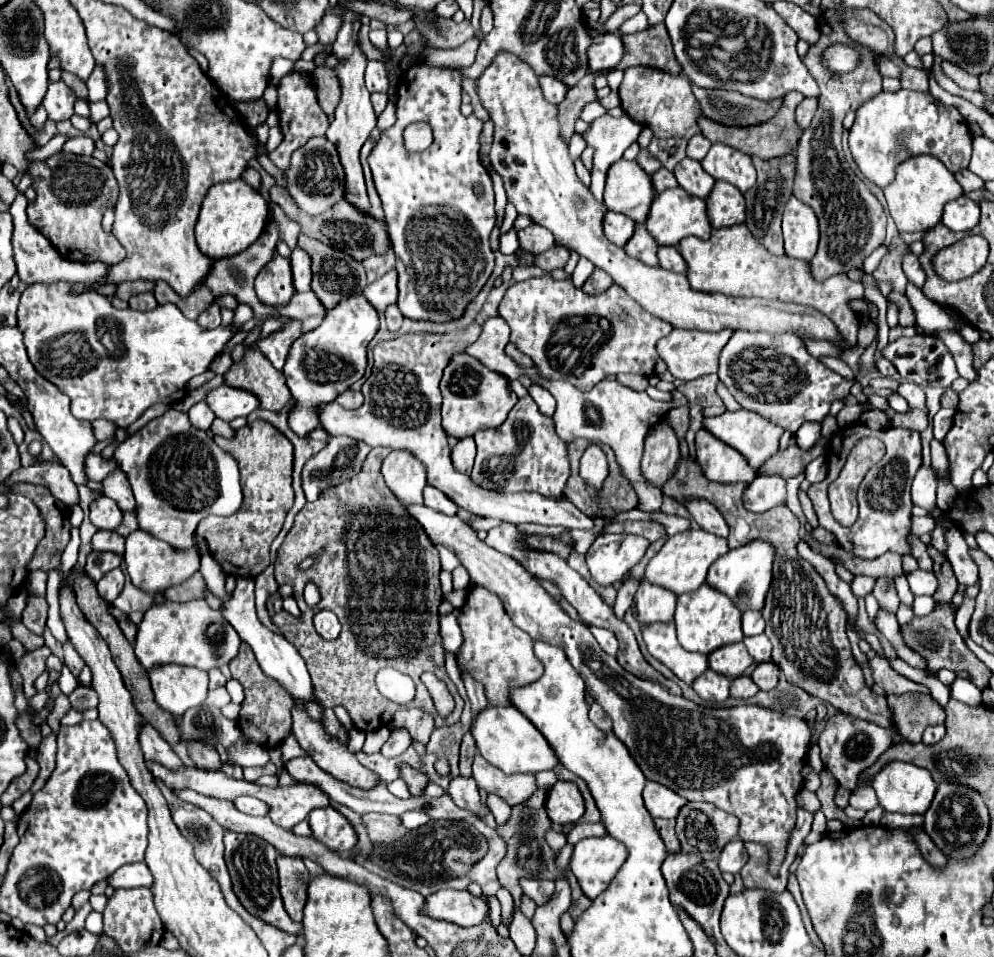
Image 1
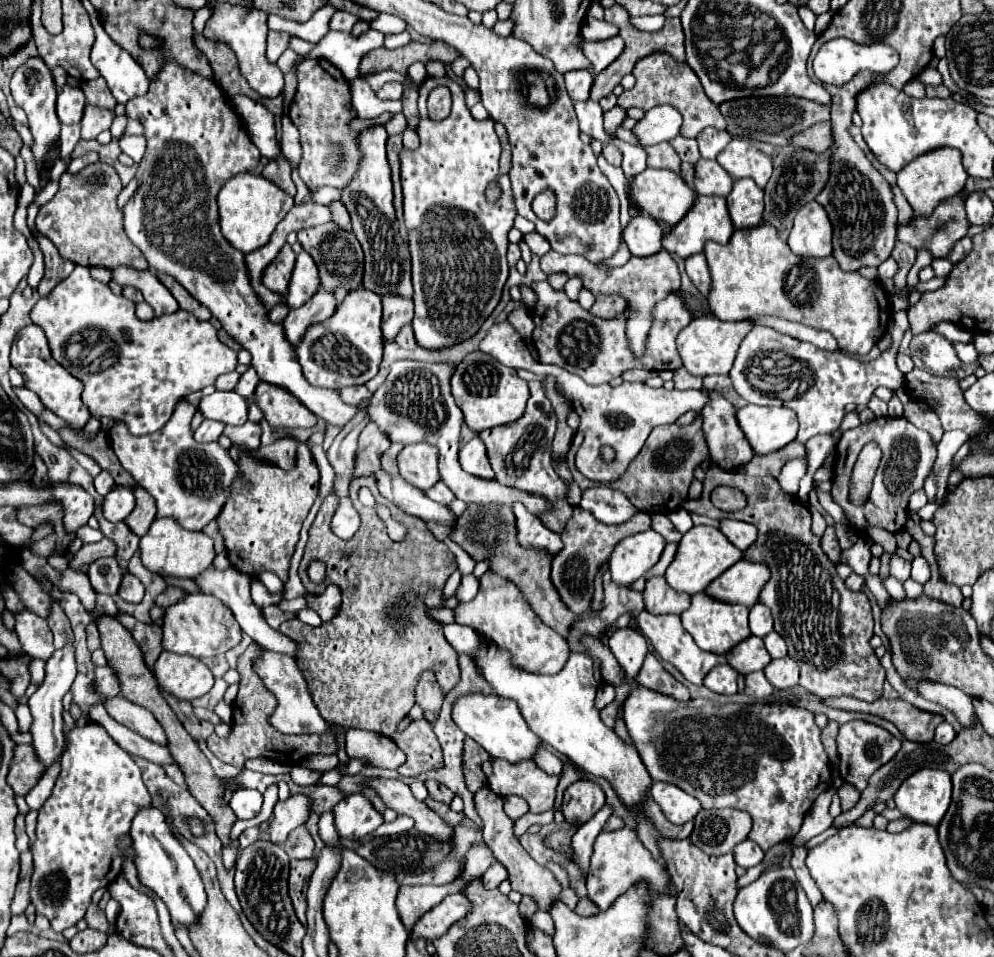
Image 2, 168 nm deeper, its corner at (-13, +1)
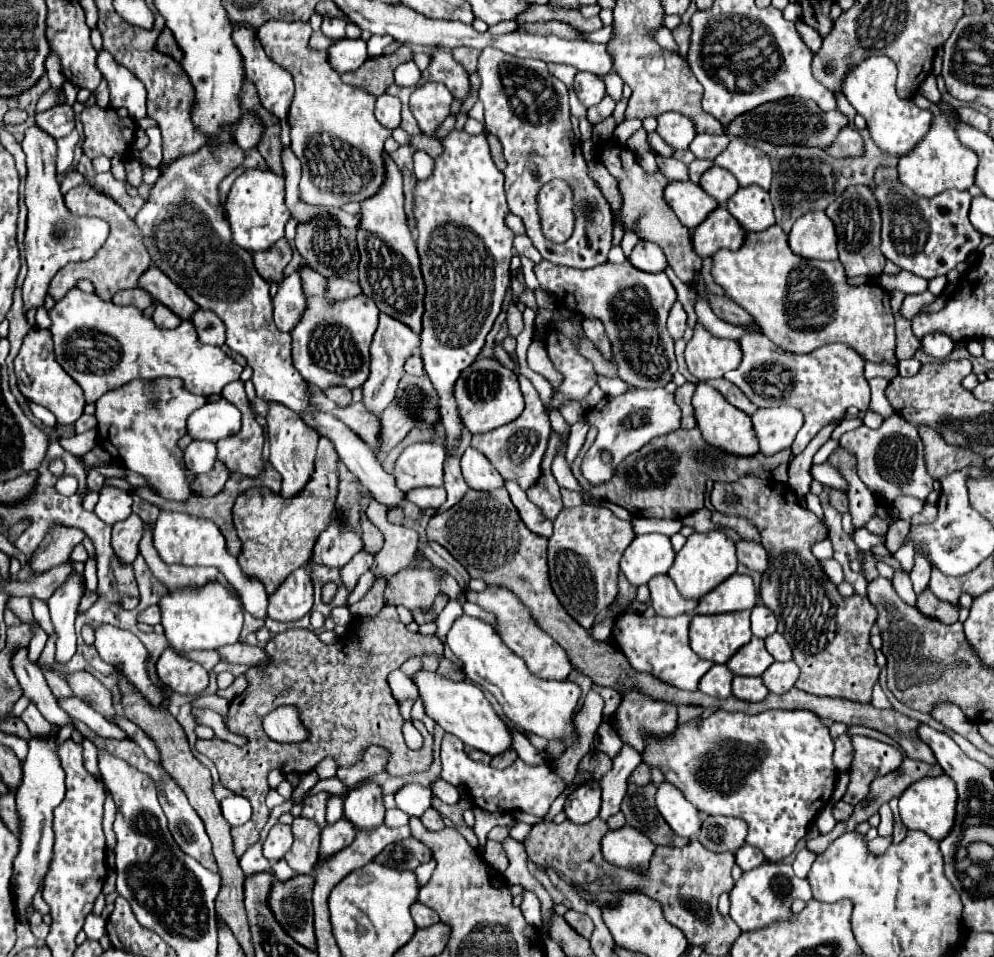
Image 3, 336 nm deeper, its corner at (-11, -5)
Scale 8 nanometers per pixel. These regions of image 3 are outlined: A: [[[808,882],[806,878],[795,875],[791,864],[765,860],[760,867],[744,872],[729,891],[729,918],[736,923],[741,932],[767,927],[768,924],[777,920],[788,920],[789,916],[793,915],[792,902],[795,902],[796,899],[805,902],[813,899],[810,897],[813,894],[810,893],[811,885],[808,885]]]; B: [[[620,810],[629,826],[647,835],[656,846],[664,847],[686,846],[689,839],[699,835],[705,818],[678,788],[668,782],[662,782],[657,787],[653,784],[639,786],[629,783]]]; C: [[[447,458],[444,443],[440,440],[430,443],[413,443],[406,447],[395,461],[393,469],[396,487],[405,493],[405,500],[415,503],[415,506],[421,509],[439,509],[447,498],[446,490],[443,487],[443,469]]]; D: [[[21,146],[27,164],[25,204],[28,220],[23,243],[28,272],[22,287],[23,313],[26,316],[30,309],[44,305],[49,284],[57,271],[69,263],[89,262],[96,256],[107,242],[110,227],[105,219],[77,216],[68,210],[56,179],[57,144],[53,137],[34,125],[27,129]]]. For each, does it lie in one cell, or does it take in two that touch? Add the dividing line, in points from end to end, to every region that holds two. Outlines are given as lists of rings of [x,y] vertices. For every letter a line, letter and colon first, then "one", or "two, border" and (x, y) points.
A: one
B: two, border (657, 787), (654, 802), (661, 817), (674, 833), (688, 839)
C: two, border (442, 486), (419, 486), (411, 488), (405, 493)
D: one

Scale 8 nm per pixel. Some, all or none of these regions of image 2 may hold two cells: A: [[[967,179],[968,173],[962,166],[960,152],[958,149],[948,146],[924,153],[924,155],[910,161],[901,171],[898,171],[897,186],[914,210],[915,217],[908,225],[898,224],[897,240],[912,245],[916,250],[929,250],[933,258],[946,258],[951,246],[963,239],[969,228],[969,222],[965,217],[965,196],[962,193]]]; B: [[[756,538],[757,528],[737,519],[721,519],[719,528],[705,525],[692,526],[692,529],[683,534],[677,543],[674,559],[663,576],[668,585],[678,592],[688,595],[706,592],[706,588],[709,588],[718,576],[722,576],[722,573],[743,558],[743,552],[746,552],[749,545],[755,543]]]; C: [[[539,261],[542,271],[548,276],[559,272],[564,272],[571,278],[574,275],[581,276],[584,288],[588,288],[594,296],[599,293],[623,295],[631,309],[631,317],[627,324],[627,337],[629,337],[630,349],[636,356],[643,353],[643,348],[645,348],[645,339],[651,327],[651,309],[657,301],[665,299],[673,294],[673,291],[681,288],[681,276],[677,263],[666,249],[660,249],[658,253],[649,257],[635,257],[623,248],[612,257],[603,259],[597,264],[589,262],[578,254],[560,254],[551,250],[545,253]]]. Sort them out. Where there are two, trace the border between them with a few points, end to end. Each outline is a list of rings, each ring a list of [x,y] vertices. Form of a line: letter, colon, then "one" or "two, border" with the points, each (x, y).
A: two, border (961, 192), (946, 199), (929, 217), (915, 216)
B: two, border (719, 528), (730, 540), (742, 552)
C: two, border (630, 255), (627, 261), (619, 266), (604, 267), (597, 263)

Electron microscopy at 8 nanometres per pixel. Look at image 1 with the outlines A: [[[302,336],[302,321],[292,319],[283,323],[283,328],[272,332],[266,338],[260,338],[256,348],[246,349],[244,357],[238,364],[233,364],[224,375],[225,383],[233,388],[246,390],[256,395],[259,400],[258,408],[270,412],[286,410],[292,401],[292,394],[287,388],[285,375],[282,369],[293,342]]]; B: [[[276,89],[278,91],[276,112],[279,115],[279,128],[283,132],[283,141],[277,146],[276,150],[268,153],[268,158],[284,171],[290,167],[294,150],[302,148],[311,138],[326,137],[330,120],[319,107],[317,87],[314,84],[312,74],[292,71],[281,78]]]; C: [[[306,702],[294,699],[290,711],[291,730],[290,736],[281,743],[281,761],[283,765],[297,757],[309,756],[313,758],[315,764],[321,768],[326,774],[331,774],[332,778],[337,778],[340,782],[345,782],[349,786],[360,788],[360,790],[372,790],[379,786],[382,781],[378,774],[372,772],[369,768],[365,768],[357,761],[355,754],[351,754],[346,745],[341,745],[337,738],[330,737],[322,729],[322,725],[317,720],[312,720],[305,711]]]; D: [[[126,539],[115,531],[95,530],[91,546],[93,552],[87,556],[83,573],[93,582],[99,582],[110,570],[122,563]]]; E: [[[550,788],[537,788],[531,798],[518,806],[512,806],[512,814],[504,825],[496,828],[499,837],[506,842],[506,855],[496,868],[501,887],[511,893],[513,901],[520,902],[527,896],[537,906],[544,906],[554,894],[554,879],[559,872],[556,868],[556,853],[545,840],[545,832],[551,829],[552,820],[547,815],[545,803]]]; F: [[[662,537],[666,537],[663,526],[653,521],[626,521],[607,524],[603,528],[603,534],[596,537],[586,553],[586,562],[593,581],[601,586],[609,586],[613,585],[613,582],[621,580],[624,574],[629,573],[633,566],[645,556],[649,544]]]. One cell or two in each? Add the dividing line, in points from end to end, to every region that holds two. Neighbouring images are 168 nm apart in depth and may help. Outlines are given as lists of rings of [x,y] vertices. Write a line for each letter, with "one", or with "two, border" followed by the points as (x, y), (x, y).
A: two, border (256, 347), (272, 365), (280, 370)
B: one
C: two, border (292, 733), (292, 736), (309, 755)
D: two, border (93, 551), (113, 551), (121, 555)
E: two, border (553, 880), (549, 878), (523, 878), (519, 884), (524, 895)
F: two, border (603, 534), (605, 532), (632, 533), (642, 535), (649, 543)

